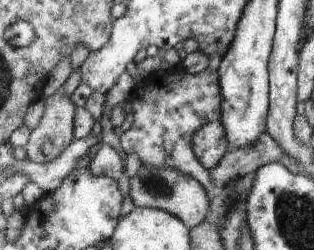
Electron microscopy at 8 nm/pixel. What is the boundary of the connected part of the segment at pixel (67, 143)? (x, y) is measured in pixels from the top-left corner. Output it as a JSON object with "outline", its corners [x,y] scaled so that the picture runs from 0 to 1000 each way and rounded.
{"outline":[[[201,348],[153,388],[137,484],[102,524],[80,584],[89,632],[124,652],[162,652],[188,636],[194,612],[220,596],[245,556],[245,440],[232,380],[213,380]]]}

